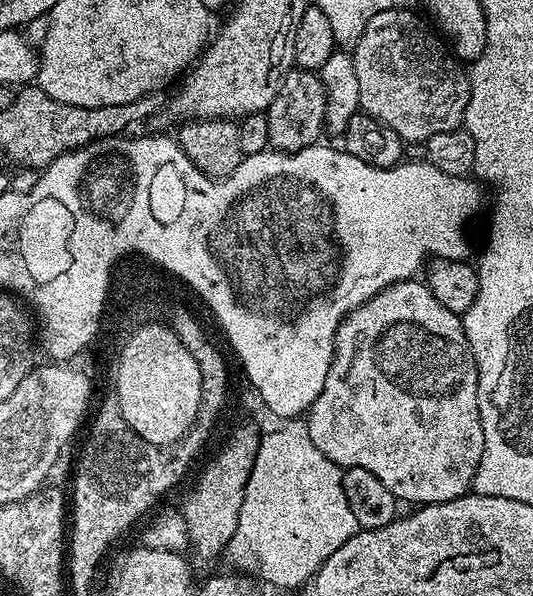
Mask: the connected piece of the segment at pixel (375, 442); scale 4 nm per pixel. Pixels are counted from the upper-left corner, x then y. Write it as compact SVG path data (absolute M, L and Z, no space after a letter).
M419 279L396 281L394 285L381 290L372 301L366 301L364 305L348 313L335 333L335 357L331 360L323 390L317 395L306 414L305 424L309 431L309 439L313 439L321 455L325 455L343 469L365 467L365 471L377 475L377 479L381 479L381 483L385 483L385 487L389 487L389 491L393 491L393 495L400 502L412 501L410 504L418 507L445 503L467 496L475 484L475 472L483 454L485 435L481 431L481 415L477 407L477 367L469 343L465 339L460 314L449 311L449 307L442 305L432 295L430 288Z

